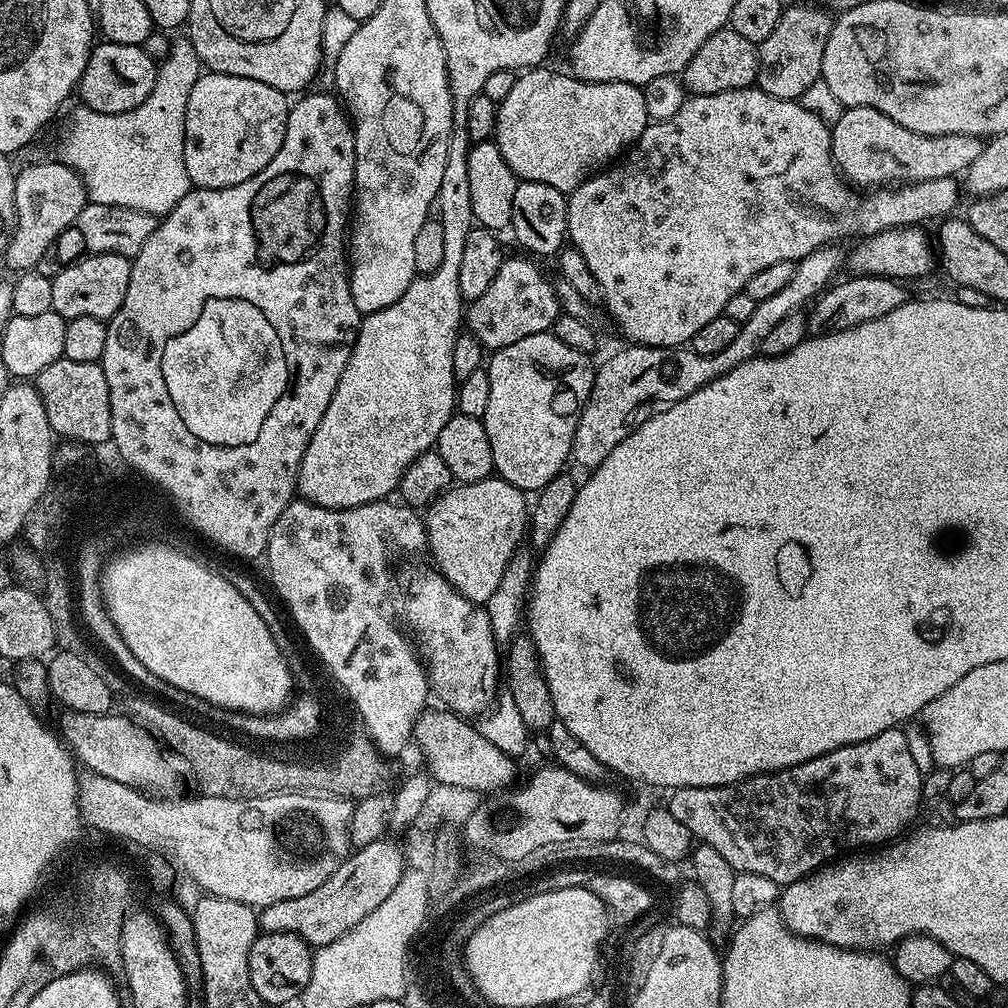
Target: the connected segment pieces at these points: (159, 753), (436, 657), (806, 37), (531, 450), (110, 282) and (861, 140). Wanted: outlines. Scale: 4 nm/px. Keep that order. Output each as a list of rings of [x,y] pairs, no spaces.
[[[67,710],[59,714],[61,716],[58,735],[69,753],[79,763],[81,760],[88,772],[97,772],[106,778],[114,778],[130,788],[141,790],[164,788],[171,782],[172,768],[164,757],[165,749],[161,741],[135,719],[127,720],[124,716],[116,716],[117,714],[91,716]]]
[[[431,570],[432,572],[420,572],[412,581],[408,584],[408,620],[412,623],[411,635],[414,637],[415,643],[418,645],[418,652],[421,657],[426,661],[426,671],[428,674],[428,683],[430,685],[431,691],[434,693],[441,705],[447,711],[456,713],[457,716],[462,716],[465,718],[476,718],[481,714],[488,711],[489,708],[493,707],[496,703],[496,697],[498,695],[498,689],[502,684],[502,652],[500,652],[496,647],[498,647],[498,641],[496,635],[492,632],[492,627],[490,626],[490,618],[488,617],[487,607],[470,602],[462,594],[458,594],[458,590],[454,590],[454,586],[450,586],[450,582],[441,576],[439,571]]]
[[[791,3],[785,7],[770,38],[758,46],[760,61],[755,87],[774,98],[799,101],[800,96],[820,79],[822,54],[826,54],[826,42],[830,38],[833,22],[833,17],[823,7],[820,8],[812,4]]]
[[[551,331],[530,334],[522,338],[522,342],[514,342],[505,348],[497,348],[491,353],[486,367],[490,378],[490,402],[486,406],[486,414],[482,417],[486,438],[490,438],[490,454],[492,455],[492,466],[495,475],[499,479],[510,482],[515,488],[520,488],[526,494],[535,494],[546,486],[554,477],[565,471],[564,463],[569,463],[572,454],[572,443],[574,442],[574,430],[578,426],[578,418],[582,407],[582,398],[588,397],[592,389],[592,378],[594,375],[594,364],[591,364],[589,357],[578,350],[570,350],[566,342],[558,342],[558,338],[552,335]]]
[[[97,252],[83,258],[85,260],[76,260],[52,276],[52,311],[67,321],[74,318],[98,318],[107,322],[118,310],[118,306],[122,306],[122,298],[126,298],[126,286],[130,286],[132,265],[129,257],[119,256],[113,252]]]
[[[844,108],[831,129],[832,156],[836,159],[836,167],[849,185],[860,190],[916,184],[919,180],[947,176],[959,177],[978,158],[982,147],[978,136],[930,137],[914,134],[914,130],[898,126],[894,118],[886,118],[886,114],[873,108]]]

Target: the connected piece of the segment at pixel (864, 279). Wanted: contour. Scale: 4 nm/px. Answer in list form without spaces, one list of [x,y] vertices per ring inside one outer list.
[[[852,274],[847,278],[849,280],[842,281],[841,279],[825,288],[807,309],[806,332],[808,336],[834,334],[838,330],[850,330],[850,326],[862,326],[862,322],[874,322],[878,318],[886,318],[886,314],[898,310],[898,306],[902,306],[910,298],[910,292],[904,289],[905,285],[889,276]]]

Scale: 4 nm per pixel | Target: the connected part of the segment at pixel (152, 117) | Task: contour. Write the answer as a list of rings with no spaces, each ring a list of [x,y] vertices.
[[[187,38],[172,40],[172,49],[166,59],[159,61],[154,78],[154,90],[150,98],[129,112],[122,114],[102,114],[93,108],[77,106],[68,120],[64,141],[60,144],[59,163],[70,166],[84,179],[91,203],[106,206],[122,206],[130,210],[145,212],[163,218],[186,193],[190,191],[190,181],[184,161],[184,123],[186,122],[186,102],[194,82],[202,74],[202,65],[194,50],[192,41]]]

